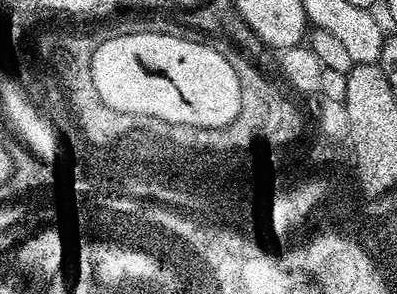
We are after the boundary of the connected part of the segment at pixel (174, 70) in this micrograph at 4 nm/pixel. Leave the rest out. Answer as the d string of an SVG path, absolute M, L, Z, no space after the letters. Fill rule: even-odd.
M163 34L107 35L96 44L89 68L92 83L103 102L118 112L155 116L170 124L192 124L201 128L223 128L231 125L241 107L239 73L211 43L191 43Z

